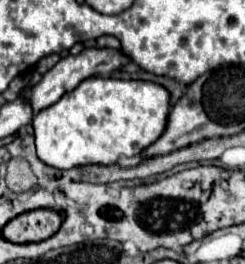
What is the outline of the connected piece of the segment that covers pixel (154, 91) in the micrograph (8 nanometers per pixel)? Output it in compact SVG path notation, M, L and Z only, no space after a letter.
M101 76L87 78L73 92L65 94L59 102L41 110L33 118L37 156L47 166L53 166L59 170L69 170L69 168L87 166L87 164L115 164L123 156L141 154L165 132L169 108L171 108L171 92L161 84L145 82L145 80L101 78Z

